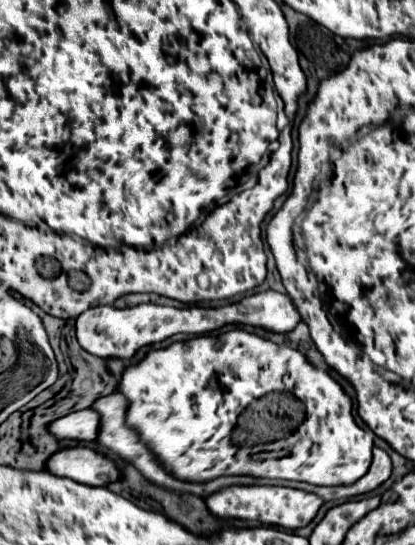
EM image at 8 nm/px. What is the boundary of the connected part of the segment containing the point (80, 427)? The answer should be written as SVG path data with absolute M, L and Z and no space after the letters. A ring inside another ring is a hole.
M83 409L51 421L47 429L57 439L93 441L97 435L97 427L99 427L99 415L93 409Z

